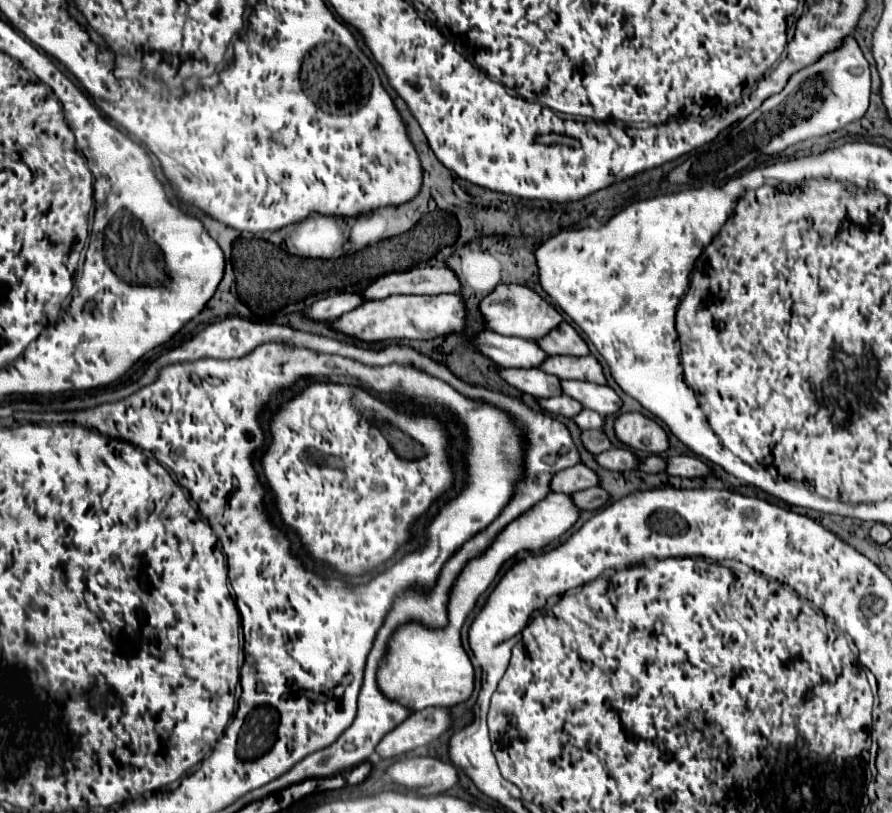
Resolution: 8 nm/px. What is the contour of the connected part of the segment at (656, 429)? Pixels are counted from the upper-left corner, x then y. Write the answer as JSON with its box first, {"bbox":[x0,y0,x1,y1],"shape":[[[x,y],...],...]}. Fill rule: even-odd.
{"bbox":[614,413,670,455],"shape":[[[622,413],[614,423],[616,435],[626,445],[640,453],[662,455],[670,449],[666,431],[650,417],[642,413]]]}

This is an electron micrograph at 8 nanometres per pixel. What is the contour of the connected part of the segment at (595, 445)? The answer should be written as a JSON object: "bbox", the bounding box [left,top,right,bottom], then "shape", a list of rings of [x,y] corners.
{"bbox":[582,431,614,455],"shape":[[[582,431],[582,441],[584,441],[586,449],[596,455],[614,447],[604,431]]]}

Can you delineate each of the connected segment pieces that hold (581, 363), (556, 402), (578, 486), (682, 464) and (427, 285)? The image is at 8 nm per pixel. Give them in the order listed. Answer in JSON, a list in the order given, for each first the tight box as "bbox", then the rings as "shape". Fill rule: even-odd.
[{"bbox":[544,355,604,385],"shape":[[[554,355],[544,363],[544,371],[562,377],[562,379],[580,379],[604,385],[604,369],[596,357],[568,357],[568,355]]]},{"bbox":[538,395,584,417],"shape":[[[560,395],[560,397],[550,397],[550,399],[538,399],[540,401],[540,405],[546,409],[546,411],[550,411],[550,413],[554,413],[554,415],[562,415],[562,417],[576,417],[584,407],[580,407],[578,405],[578,401],[576,399],[572,399],[572,397],[566,397],[566,395]]]},{"bbox":[552,463,600,495],"shape":[[[582,463],[556,473],[556,477],[552,479],[552,491],[568,493],[568,495],[590,489],[590,487],[598,487],[598,485],[600,485],[600,477]]]},{"bbox":[666,457,712,477],"shape":[[[668,457],[666,473],[678,477],[706,477],[712,473],[712,467],[696,457]]]},{"bbox":[364,265,462,299],"shape":[[[442,265],[442,267],[422,267],[400,273],[390,273],[380,277],[376,285],[364,291],[368,299],[386,299],[390,295],[440,295],[440,293],[460,293],[462,283],[458,275]]]}]

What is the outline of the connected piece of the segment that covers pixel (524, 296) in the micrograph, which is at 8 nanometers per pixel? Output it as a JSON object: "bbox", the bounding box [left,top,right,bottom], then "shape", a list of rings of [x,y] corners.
{"bbox":[480,285,564,339],"shape":[[[498,285],[482,303],[480,303],[480,313],[484,317],[484,323],[500,333],[500,335],[516,335],[516,337],[524,337],[524,339],[542,339],[546,337],[552,329],[556,329],[556,325],[564,323],[564,315],[548,301],[544,301],[534,289],[526,287],[526,285]]]}

